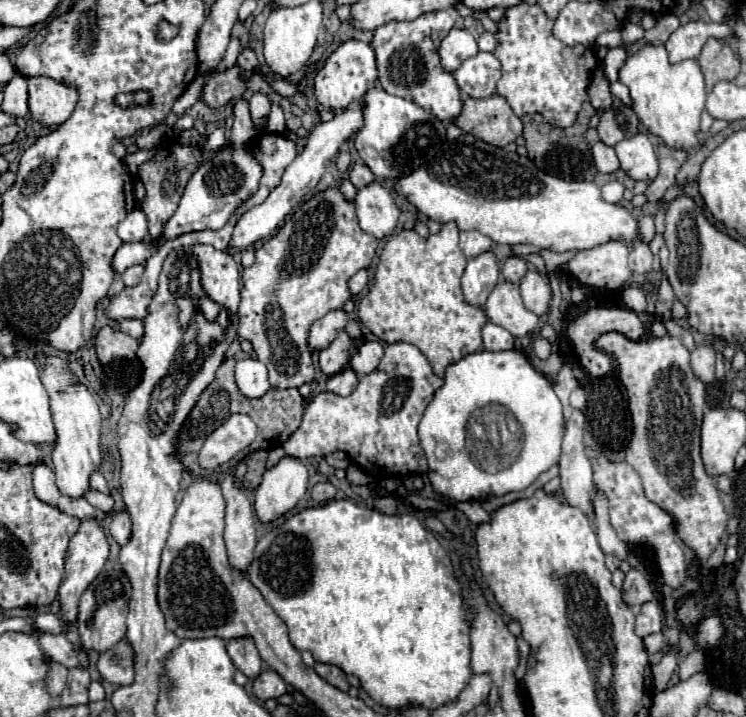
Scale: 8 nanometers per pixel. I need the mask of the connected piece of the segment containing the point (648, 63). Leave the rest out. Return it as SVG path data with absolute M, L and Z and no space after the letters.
M646 43L636 53L628 55L620 67L618 79L630 89L630 97L634 101L632 109L650 133L658 135L666 145L686 147L686 151L692 151L700 145L696 131L700 129L700 113L704 109L706 89L704 75L696 59L670 63L664 45Z

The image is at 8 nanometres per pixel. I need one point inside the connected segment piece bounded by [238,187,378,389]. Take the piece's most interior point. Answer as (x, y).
(302, 273)

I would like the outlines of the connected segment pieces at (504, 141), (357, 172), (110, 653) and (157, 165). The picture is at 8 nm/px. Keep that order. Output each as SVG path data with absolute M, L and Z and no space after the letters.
M490 95L486 99L466 97L460 115L454 123L476 139L504 147L522 135L522 121L514 115L512 107L502 95Z
M354 163L354 165L350 167L350 171L348 171L348 179L350 179L352 185L358 189L358 187L364 187L366 183L374 181L374 175L372 175L372 171L370 171L366 165Z
M126 639L118 641L112 649L104 651L98 659L98 671L104 681L114 685L130 685L134 681L132 651Z
M166 137L162 141L162 145L158 147L156 157L152 157L148 163L138 167L138 175L140 181L146 187L146 197L142 201L142 211L148 219L148 233L150 233L150 241L158 241L162 237L164 225L166 221L174 215L174 211L178 209L178 201L180 195L190 179L190 175L198 169L198 163L202 163L202 149L196 147L182 147L178 145L174 139Z

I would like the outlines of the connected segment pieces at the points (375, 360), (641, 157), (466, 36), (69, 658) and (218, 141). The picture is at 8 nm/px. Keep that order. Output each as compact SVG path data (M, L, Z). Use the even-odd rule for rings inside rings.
M380 341L362 343L362 345L358 347L358 351L352 355L350 367L352 367L352 371L354 371L358 377L362 377L362 375L366 375L366 373L372 373L372 371L378 367L382 355L384 355L384 345L382 345Z
M636 133L634 137L622 139L614 149L620 159L620 167L634 181L654 179L658 175L658 161L648 135Z
M452 29L440 45L442 67L446 67L446 71L450 73L454 73L462 65L462 61L474 57L476 53L478 45L468 29Z
M36 629L34 633L38 637L38 645L40 645L42 653L48 659L66 665L68 669L76 667L76 665L88 665L86 651L74 651L64 633L62 635L52 635L52 633L44 633L40 629Z
M218 127L218 129L214 129L214 131L208 135L208 139L206 139L206 143L204 143L204 149L216 151L216 149L226 147L226 143L228 143L228 139L226 139L226 129L224 129L224 127Z

